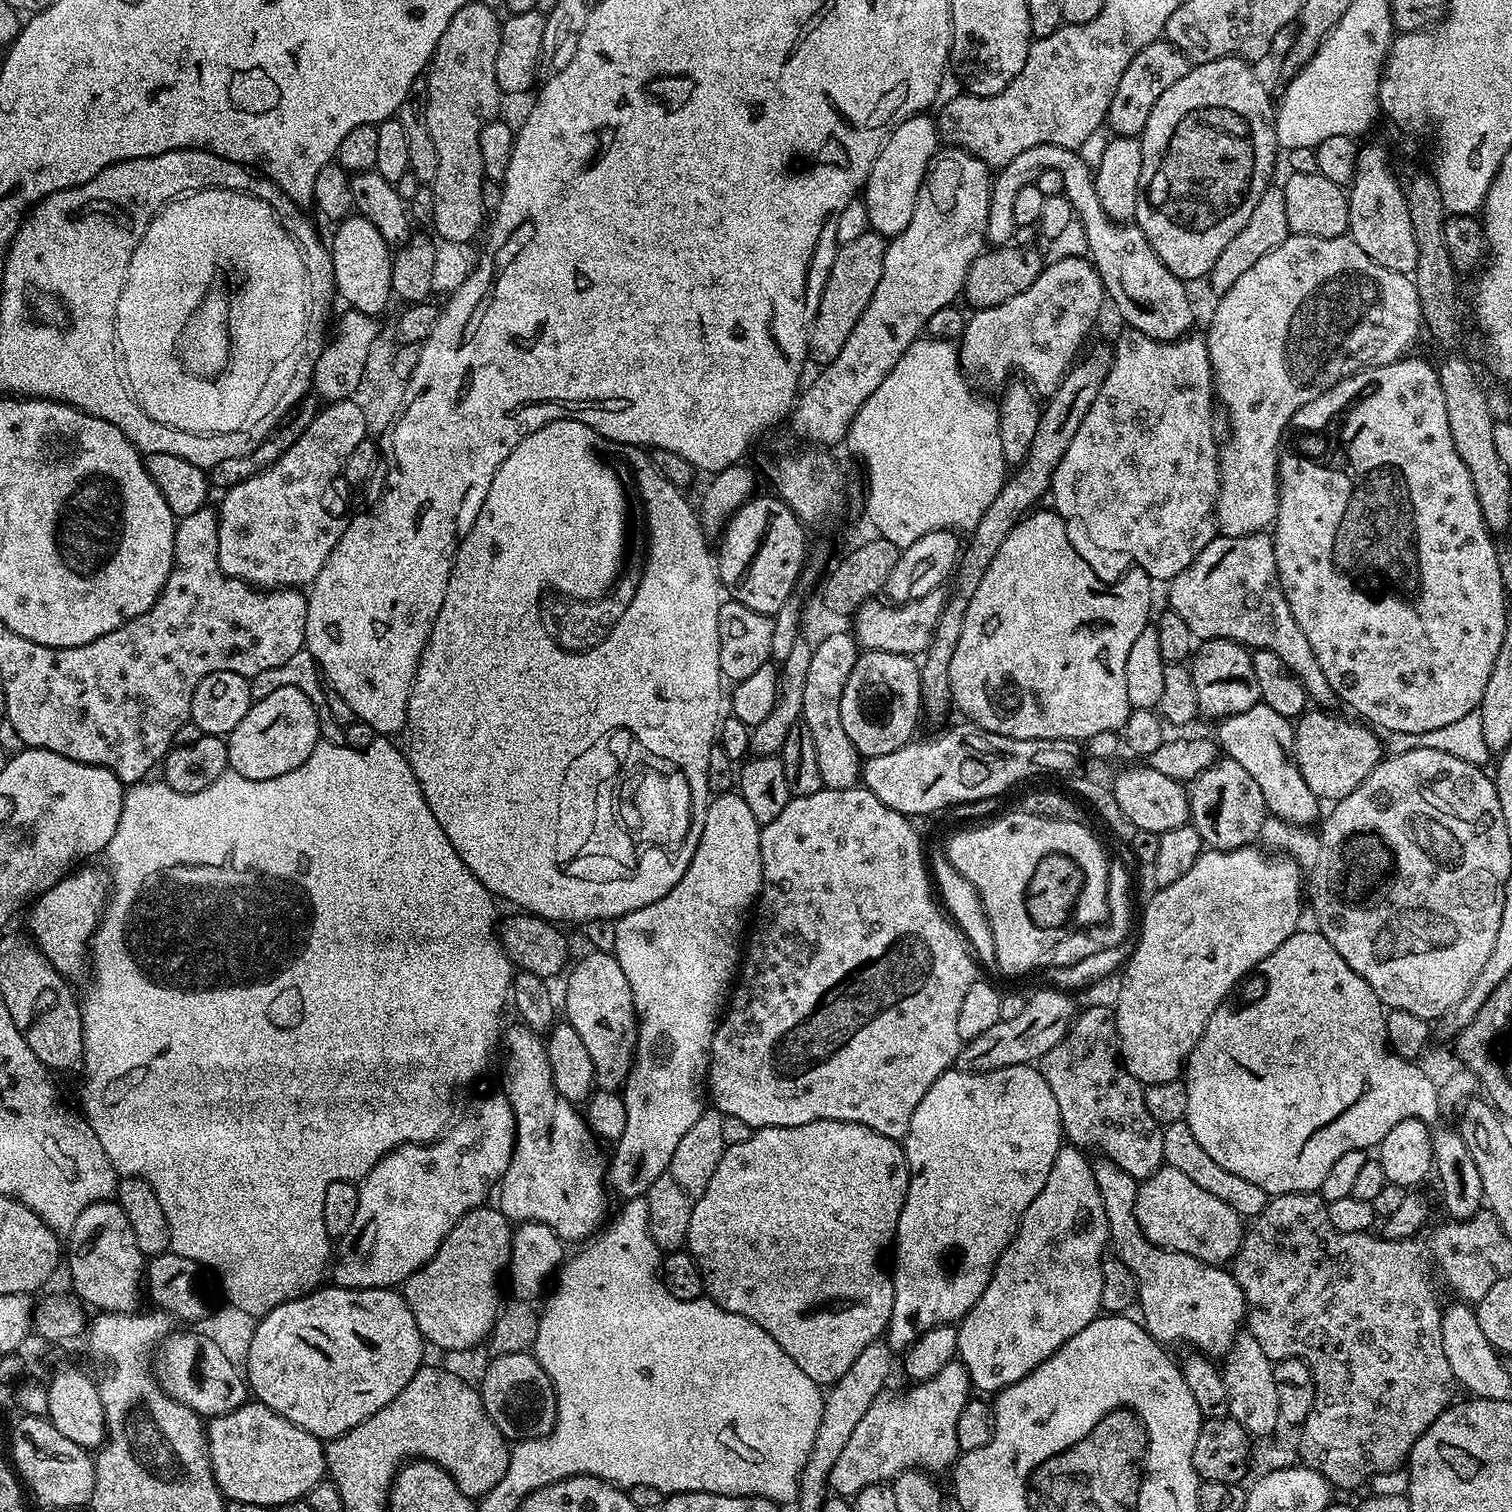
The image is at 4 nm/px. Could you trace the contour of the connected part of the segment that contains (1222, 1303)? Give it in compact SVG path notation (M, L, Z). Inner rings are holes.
M1103 1158L1093 1159L1092 1169L1094 1182L1102 1194L1102 1206L1106 1206L1108 1238L1114 1255L1136 1279L1138 1309L1144 1329L1165 1346L1193 1344L1197 1353L1209 1358L1223 1357L1232 1349L1232 1343L1246 1320L1244 1295L1231 1271L1209 1266L1190 1254L1171 1252L1168 1248L1151 1244L1146 1234L1142 1234L1142 1226L1138 1226L1136 1179Z

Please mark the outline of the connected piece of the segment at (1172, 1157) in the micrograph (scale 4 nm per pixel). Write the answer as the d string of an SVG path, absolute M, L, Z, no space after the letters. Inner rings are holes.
M1187 1120L1163 1125L1162 1154L1167 1167L1186 1174L1186 1178L1191 1178L1197 1186L1202 1186L1202 1190L1214 1194L1214 1198L1222 1198L1222 1202L1226 1202L1226 1206L1233 1208L1242 1218L1258 1217L1262 1214L1262 1210L1267 1208L1270 1197L1262 1190L1262 1186L1254 1186L1254 1182L1246 1182L1246 1178L1238 1178L1238 1174L1222 1170L1222 1166L1218 1166L1218 1162L1214 1162L1214 1158L1210 1158L1210 1154L1206 1154L1202 1146L1198 1146L1194 1134L1190 1134Z

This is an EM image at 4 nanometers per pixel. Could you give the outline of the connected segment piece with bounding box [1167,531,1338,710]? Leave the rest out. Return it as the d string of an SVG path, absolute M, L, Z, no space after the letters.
M1267 531L1251 532L1248 536L1216 535L1206 545L1204 551L1182 574L1175 576L1167 585L1167 607L1190 626L1193 637L1203 642L1214 638L1226 638L1243 644L1249 650L1261 648L1270 650L1270 654L1278 654L1278 658L1302 682L1309 701L1317 709L1332 710L1338 704L1336 691L1326 682L1326 674L1322 674L1322 666L1318 666L1318 658L1314 658L1314 650L1310 650L1310 641L1302 634L1302 626L1294 622L1294 614L1290 614L1290 602L1286 602L1286 594L1280 589L1280 579L1276 573L1274 562L1274 546L1272 537Z

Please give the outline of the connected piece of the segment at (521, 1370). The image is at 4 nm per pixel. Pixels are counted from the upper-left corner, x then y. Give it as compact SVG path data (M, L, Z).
M526 1351L492 1356L489 1361L478 1391L494 1426L498 1426L500 1433L512 1442L548 1435L556 1421L556 1395L546 1370L542 1370L536 1357Z

